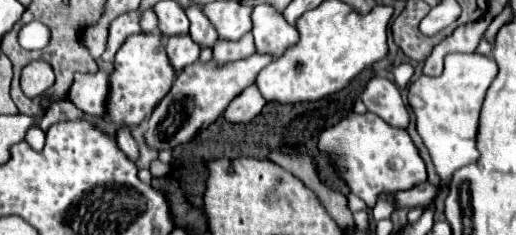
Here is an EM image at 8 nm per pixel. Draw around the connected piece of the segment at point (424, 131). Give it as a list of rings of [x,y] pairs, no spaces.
[[[448,54],[444,58],[444,72],[440,76],[420,76],[410,84],[408,104],[416,116],[416,130],[430,150],[432,162],[444,186],[456,170],[478,160],[476,148],[478,118],[488,86],[496,78],[498,66],[484,54]]]

